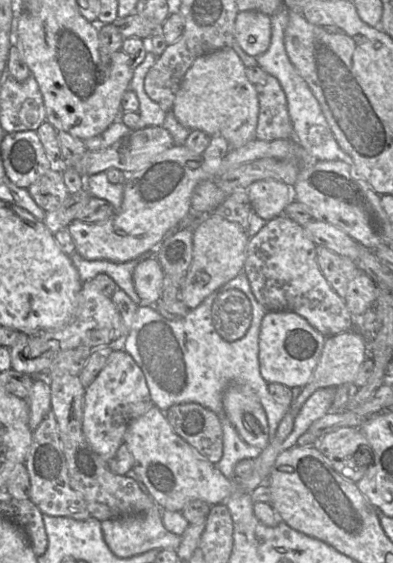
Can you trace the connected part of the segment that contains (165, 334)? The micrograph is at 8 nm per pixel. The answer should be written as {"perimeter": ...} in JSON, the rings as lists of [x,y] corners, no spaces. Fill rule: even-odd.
{"perimeter":[[[155,250],[148,251],[124,263],[86,260],[77,251],[74,251],[69,257],[76,267],[82,283],[94,279],[100,273],[107,274],[117,287],[123,290],[138,306],[135,320],[126,337],[124,351],[141,368],[153,406],[165,412],[173,405],[193,402],[213,411],[220,420],[223,432],[222,458],[215,465],[227,479],[233,481],[236,478],[234,475],[235,465],[243,459],[255,459],[262,449],[245,443],[229,421],[222,401],[227,387],[231,384],[244,385],[256,393],[266,413],[269,442],[274,439],[277,427],[289,409],[289,406],[274,401],[269,393],[268,383],[260,373],[259,334],[262,319],[268,311],[255,298],[245,272],[239,273],[207,296],[197,308],[189,310],[183,319],[171,321],[164,318],[154,306],[148,305],[146,301],[141,301],[133,284],[135,267],[149,257],[155,257]],[[230,289],[242,291],[248,297],[252,307],[252,321],[246,335],[234,342],[227,342],[219,336],[214,328],[211,314],[212,304],[216,297]]]}

